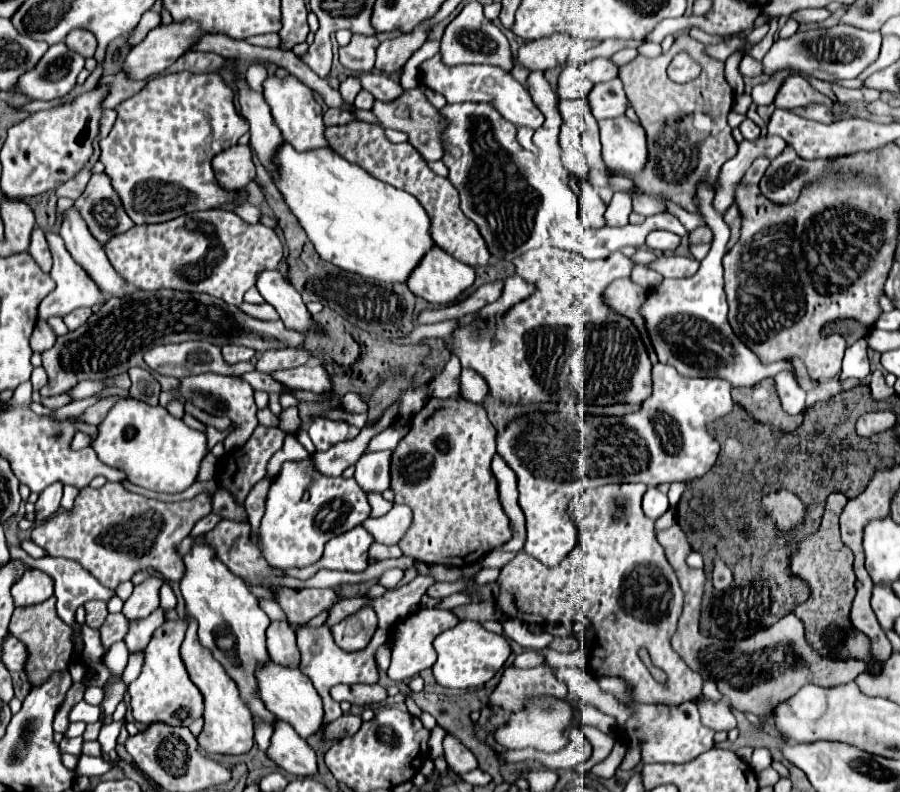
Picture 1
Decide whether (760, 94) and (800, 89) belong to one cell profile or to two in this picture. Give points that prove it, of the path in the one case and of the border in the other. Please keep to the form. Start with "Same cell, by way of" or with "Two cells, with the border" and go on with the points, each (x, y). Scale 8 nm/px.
Two cells, with the border (773, 104), (776, 93), (780, 88), (780, 85), (782, 85), (784, 79), (787, 76), (790, 76), (791, 74)

